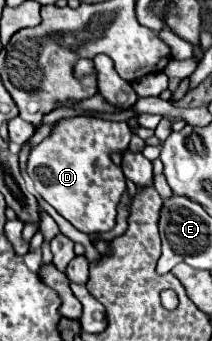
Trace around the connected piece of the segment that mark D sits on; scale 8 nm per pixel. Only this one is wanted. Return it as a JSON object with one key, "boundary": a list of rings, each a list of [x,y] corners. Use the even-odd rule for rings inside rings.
{"boundary":[[[77,115],[59,119],[51,135],[31,149],[27,159],[27,175],[33,179],[35,191],[83,233],[111,231],[117,217],[117,205],[125,193],[125,175],[111,161],[113,153],[127,149],[131,129],[125,121],[107,121],[93,115]]]}

